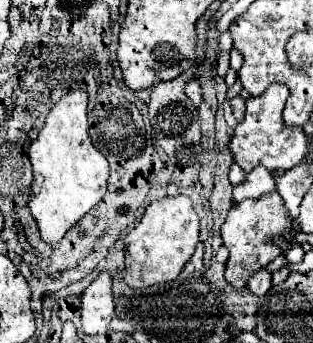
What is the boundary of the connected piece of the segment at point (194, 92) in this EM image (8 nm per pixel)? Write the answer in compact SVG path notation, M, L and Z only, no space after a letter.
M192 80L192 82L188 82L186 84L186 94L188 94L188 98L196 104L196 106L200 106L202 104L202 88L200 88L200 80Z

